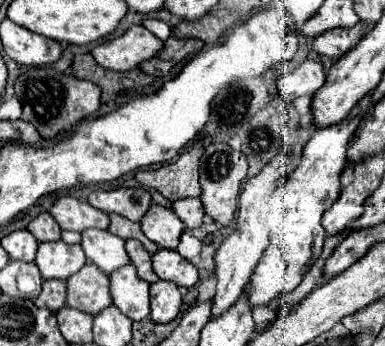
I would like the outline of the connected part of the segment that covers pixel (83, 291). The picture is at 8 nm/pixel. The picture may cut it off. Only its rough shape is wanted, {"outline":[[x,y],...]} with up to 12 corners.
{"outline":[[85,264],[67,278],[67,304],[87,314],[111,306],[109,276]]}

